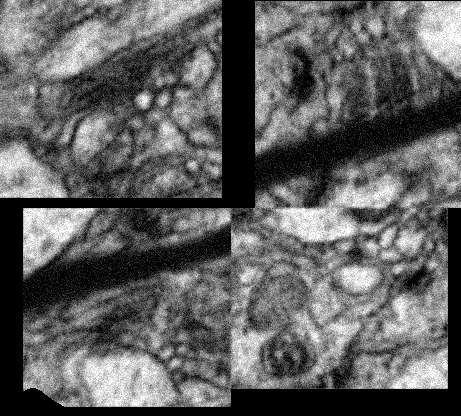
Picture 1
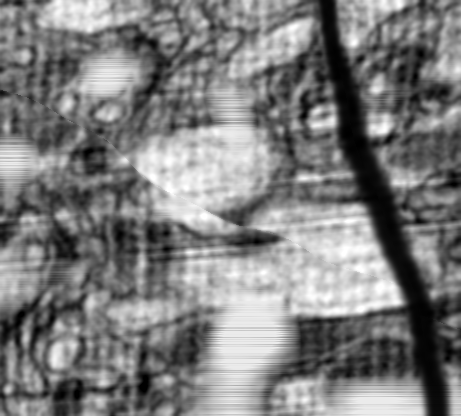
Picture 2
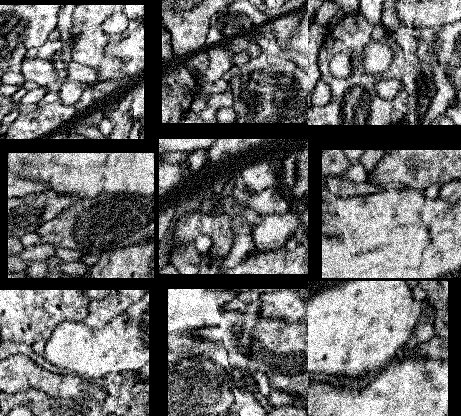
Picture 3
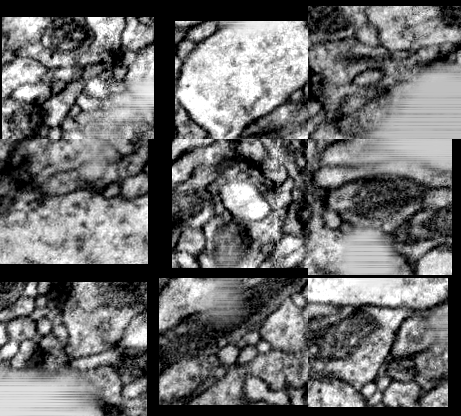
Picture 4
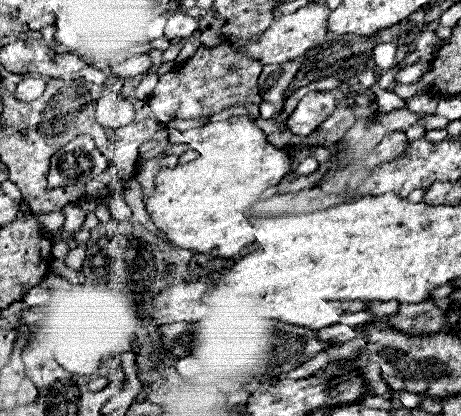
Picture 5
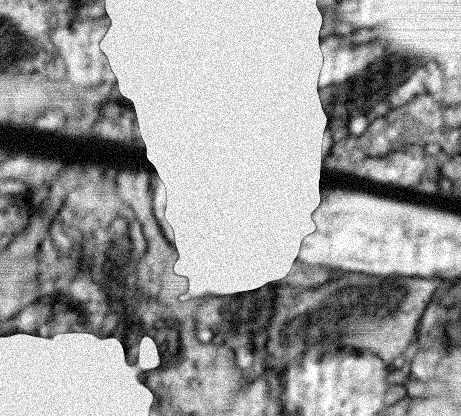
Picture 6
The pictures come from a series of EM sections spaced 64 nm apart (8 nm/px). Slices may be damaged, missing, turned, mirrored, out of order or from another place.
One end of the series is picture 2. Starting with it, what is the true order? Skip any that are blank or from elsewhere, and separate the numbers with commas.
2, 3, 5, 1, 4, 6

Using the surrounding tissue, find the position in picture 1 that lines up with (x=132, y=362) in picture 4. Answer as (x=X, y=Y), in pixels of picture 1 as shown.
(x=59, y=93)

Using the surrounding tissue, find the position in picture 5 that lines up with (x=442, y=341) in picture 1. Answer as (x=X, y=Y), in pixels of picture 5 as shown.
(x=207, y=121)

